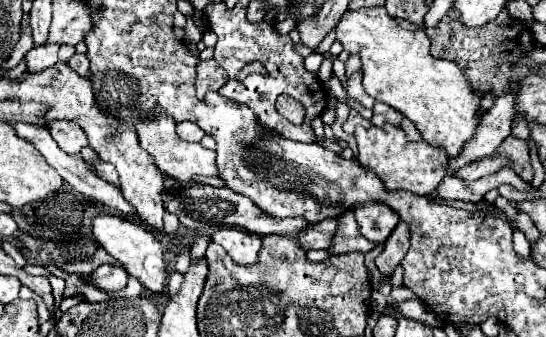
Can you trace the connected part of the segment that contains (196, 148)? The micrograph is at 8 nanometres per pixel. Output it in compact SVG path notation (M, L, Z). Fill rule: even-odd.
M158 109L154 111L154 115L146 123L138 123L136 125L136 133L138 133L138 139L140 139L140 147L150 153L150 157L154 159L158 169L168 173L168 175L172 175L174 179L178 179L182 183L188 183L196 175L220 177L218 165L216 165L216 151L204 149L200 143L186 143L186 141L182 141L176 135L174 119L164 115L164 113L160 113Z

